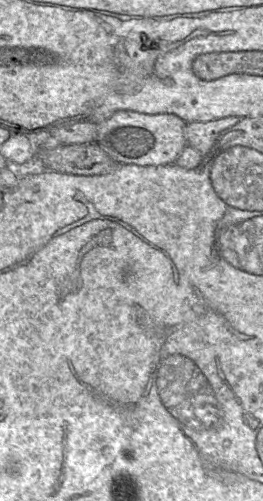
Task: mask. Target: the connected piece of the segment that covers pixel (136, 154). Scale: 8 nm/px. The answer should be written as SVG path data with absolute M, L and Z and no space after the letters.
M121 110L98 123L96 143L117 164L142 166L166 165L175 163L184 147L186 122L175 114L147 114Z

